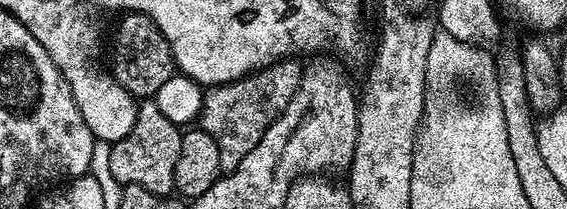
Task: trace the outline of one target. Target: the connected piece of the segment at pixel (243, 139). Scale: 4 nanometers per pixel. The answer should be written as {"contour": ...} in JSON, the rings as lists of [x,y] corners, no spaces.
{"contour":[[[298,58],[277,60],[244,78],[205,89],[200,127],[203,132],[212,134],[212,142],[216,142],[216,150],[220,150],[220,170],[223,174],[236,170],[241,160],[256,147],[256,142],[264,138],[268,126],[284,114],[288,102],[292,102],[300,86],[303,67],[303,61]]]}

